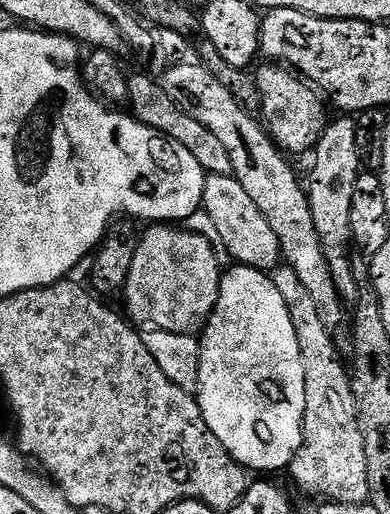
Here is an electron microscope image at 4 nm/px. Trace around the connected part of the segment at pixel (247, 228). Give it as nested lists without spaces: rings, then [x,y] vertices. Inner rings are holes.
[[[233,175],[208,176],[204,181],[204,202],[202,209],[214,222],[221,238],[221,245],[233,256],[237,265],[256,268],[260,272],[271,273],[281,267],[280,243],[270,227],[270,222],[262,218],[262,210],[254,206],[254,201]]]

